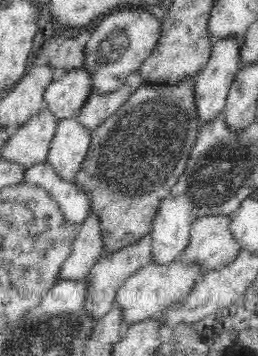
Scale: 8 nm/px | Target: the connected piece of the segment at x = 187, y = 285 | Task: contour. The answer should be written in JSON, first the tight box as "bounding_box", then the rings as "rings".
{"bounding_box":[112,260,201,328],"rings":[[[178,260],[166,266],[141,268],[115,291],[112,303],[117,311],[121,311],[121,323],[128,328],[131,324],[155,319],[164,308],[187,297],[196,280],[201,278],[200,273],[197,267],[181,265]]]}

